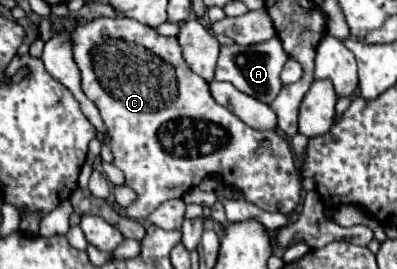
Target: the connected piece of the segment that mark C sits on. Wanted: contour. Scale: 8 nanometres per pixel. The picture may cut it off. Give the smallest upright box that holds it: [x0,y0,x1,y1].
[69,17,301,221]

